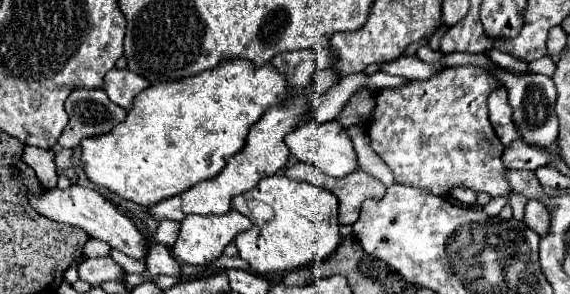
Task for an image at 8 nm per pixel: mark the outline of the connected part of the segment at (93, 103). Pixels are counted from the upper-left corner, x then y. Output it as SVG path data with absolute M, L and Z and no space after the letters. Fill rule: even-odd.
M75 89L65 101L65 111L69 113L69 123L57 143L69 149L77 147L85 137L109 133L125 119L125 109L109 101L101 89Z

